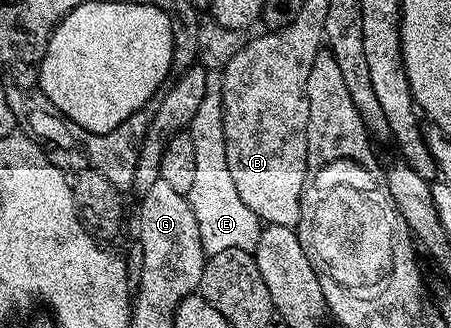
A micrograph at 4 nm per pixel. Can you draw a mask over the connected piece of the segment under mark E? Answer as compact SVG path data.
M207 76L207 95L203 95L203 103L199 103L199 111L195 111L195 119L191 119L187 132L191 143L195 143L195 180L192 181L191 191L187 196L191 211L195 211L195 219L199 223L203 251L206 255L212 255L232 249L253 250L263 223L257 218L255 211L251 211L251 207L247 207L243 199L239 199L239 191L235 191L231 171L227 168L220 76Z

